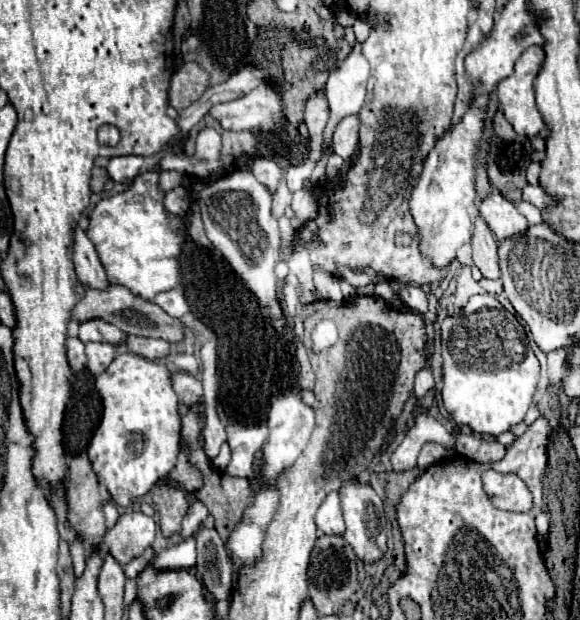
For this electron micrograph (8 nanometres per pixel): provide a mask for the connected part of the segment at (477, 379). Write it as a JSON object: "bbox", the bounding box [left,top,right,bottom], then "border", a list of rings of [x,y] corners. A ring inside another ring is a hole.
{"bbox":[441,294,539,434],"border":[[[491,294],[473,296],[467,306],[453,318],[441,322],[441,338],[443,338],[443,406],[451,414],[451,418],[459,424],[471,426],[479,434],[503,434],[513,424],[523,422],[525,412],[531,406],[531,398],[535,394],[537,378],[539,378],[539,362],[529,346],[525,328],[515,318],[515,314],[507,312],[503,304]]]}

